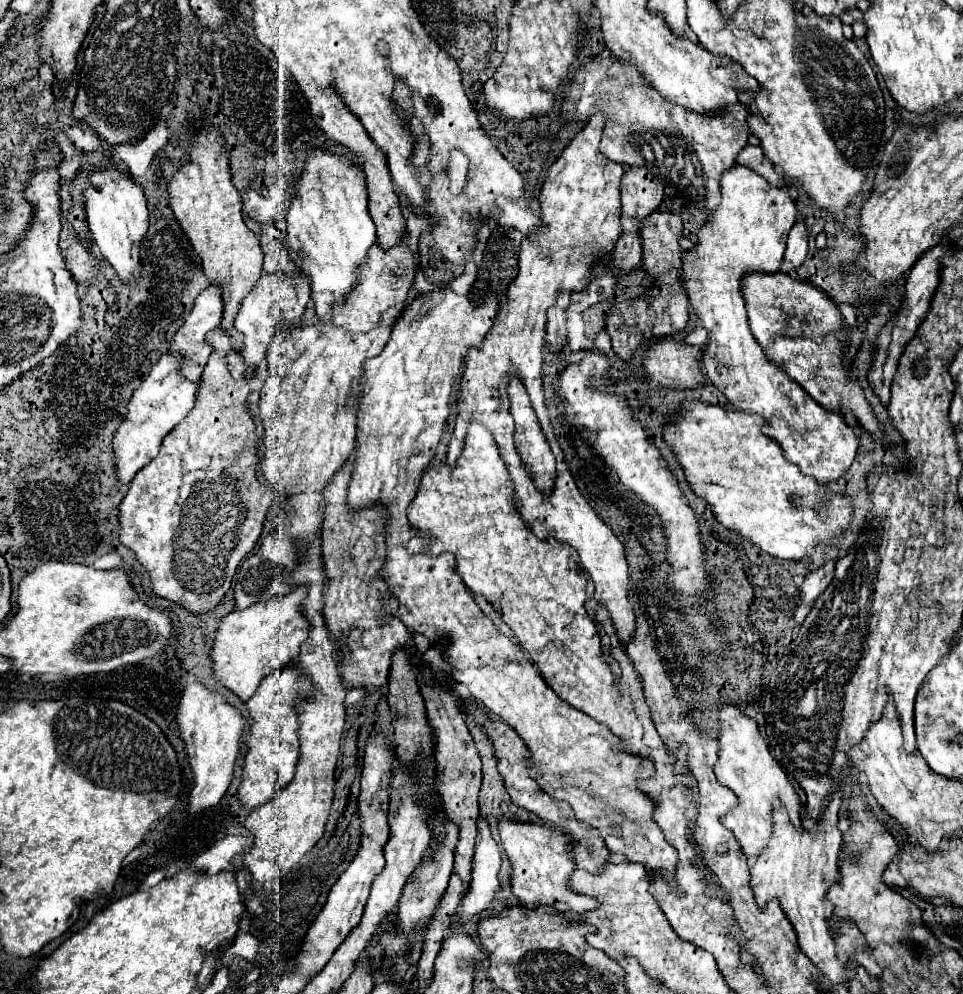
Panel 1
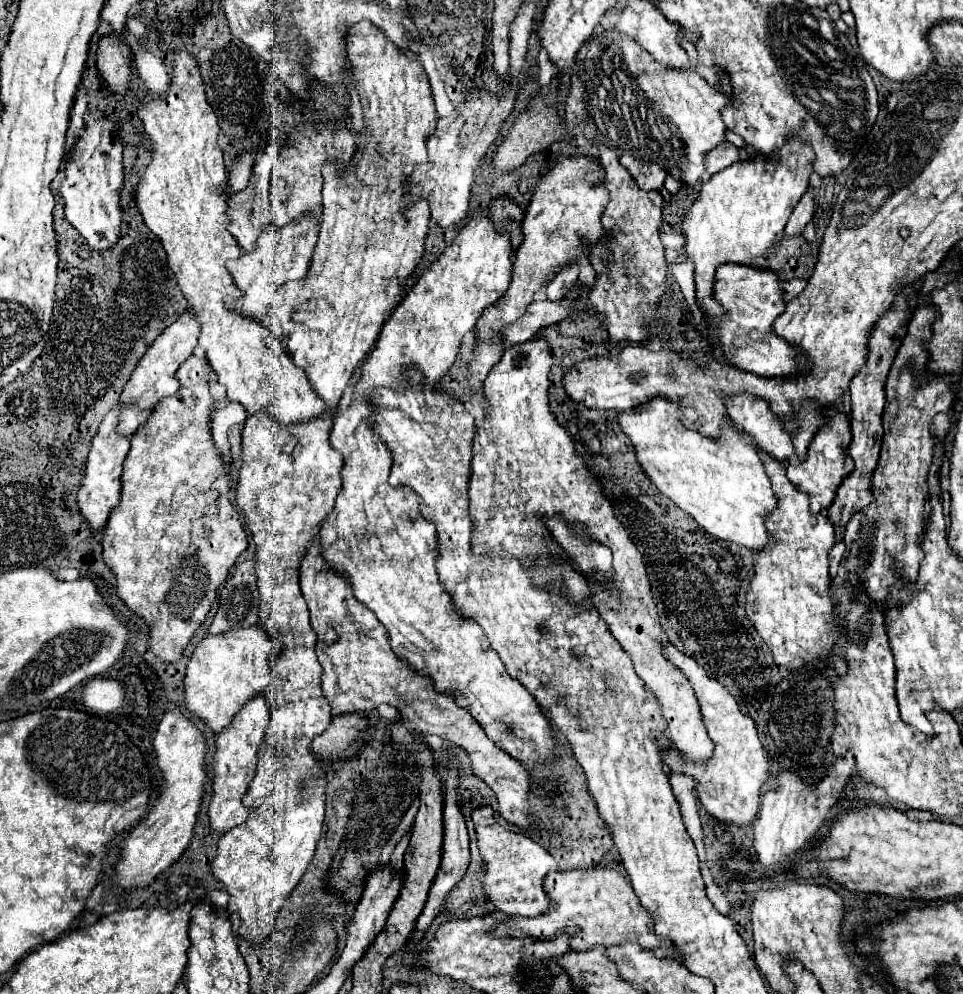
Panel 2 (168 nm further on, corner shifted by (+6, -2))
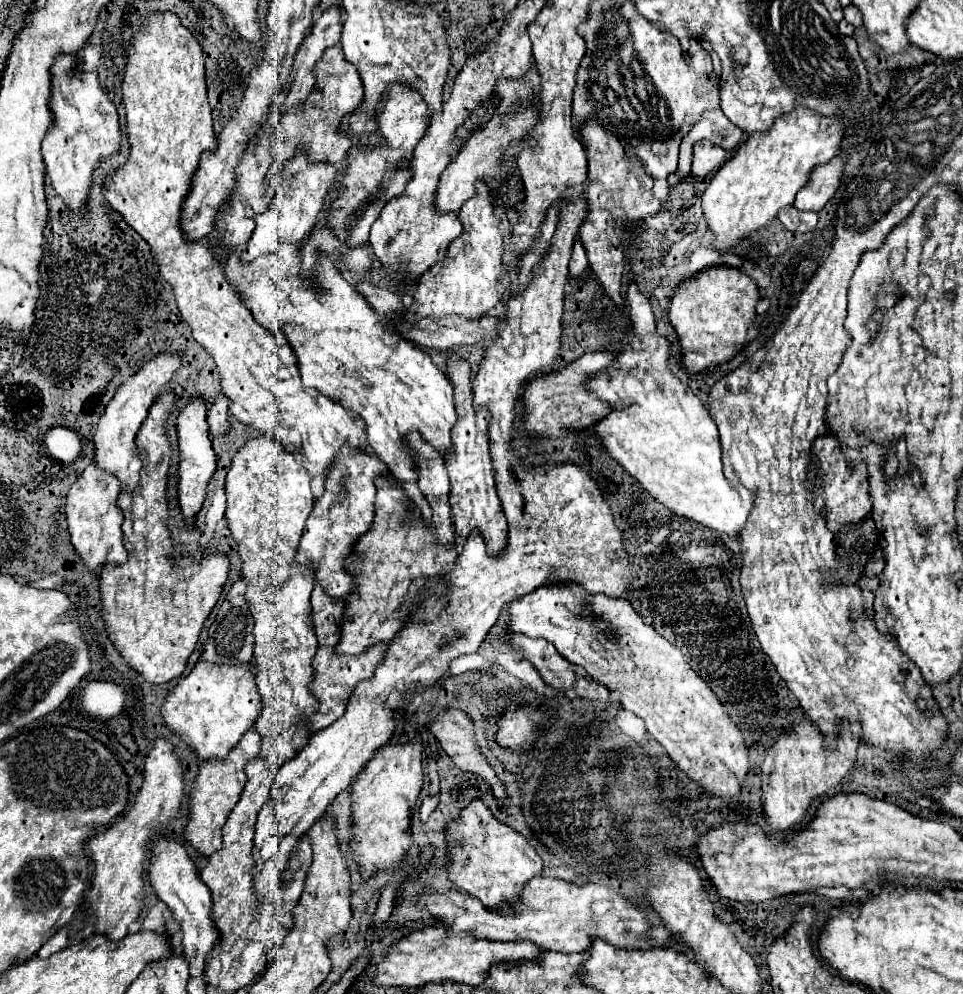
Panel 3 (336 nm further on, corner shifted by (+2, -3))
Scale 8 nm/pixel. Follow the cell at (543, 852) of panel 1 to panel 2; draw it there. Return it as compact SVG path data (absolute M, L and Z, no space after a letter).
M491 806L475 808L471 812L471 820L475 824L481 860L487 866L483 878L485 896L507 916L539 916L541 912L547 912L551 908L551 900L543 892L543 876L557 870L555 858L529 836L499 826L493 818Z

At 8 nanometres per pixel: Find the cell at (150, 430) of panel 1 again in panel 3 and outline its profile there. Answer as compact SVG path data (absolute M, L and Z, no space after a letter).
M95 461L77 477L73 487L67 493L65 515L69 523L71 543L77 553L83 557L85 565L95 573L105 563L123 563L127 561L127 549L123 543L123 513L117 507L117 497L121 493L121 483L113 473L107 473L97 467Z

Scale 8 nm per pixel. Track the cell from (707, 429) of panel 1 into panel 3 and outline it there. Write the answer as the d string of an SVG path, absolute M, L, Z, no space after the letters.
M631 283L627 289L627 301L631 307L631 327L629 331L623 329L623 333L615 339L621 343L619 349L611 349L617 355L615 365L611 365L611 369L607 369L605 373L599 373L589 379L589 389L593 389L599 395L599 399L613 403L615 409L591 431L603 439L603 445L609 451L609 455L615 461L619 461L625 467L625 471L633 475L643 485L643 489L649 491L667 509L687 519L693 519L709 529L727 533L729 537L739 537L753 509L755 489L747 489L739 481L729 481L725 477L721 465L717 426L699 398L683 381L673 375L669 367L671 345L667 337L657 333L651 305L635 283Z

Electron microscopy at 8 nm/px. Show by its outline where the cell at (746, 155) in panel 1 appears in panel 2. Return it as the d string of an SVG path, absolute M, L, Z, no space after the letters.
M723 142L723 144L719 144L719 148L713 148L711 152L707 152L705 160L707 160L707 172L717 174L723 168L727 168L739 160L739 148L735 148L729 142Z

